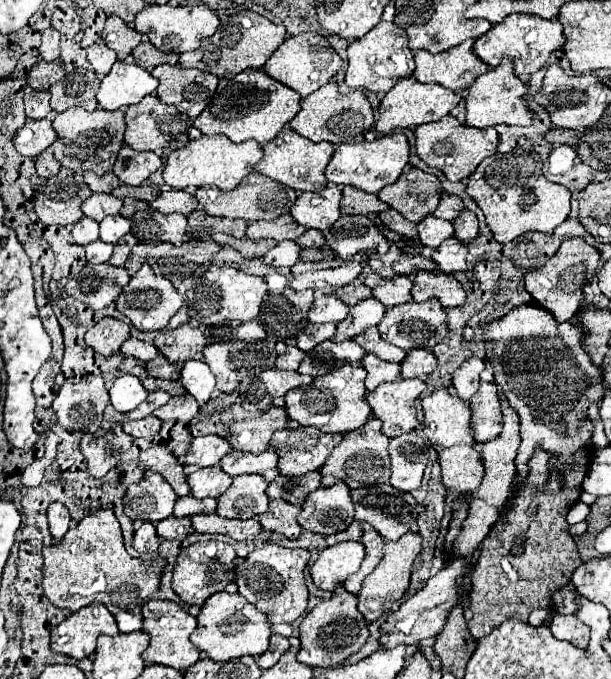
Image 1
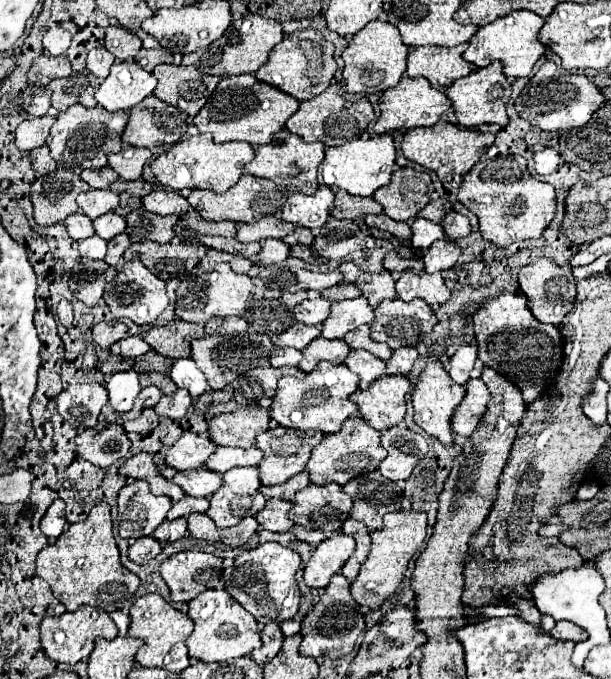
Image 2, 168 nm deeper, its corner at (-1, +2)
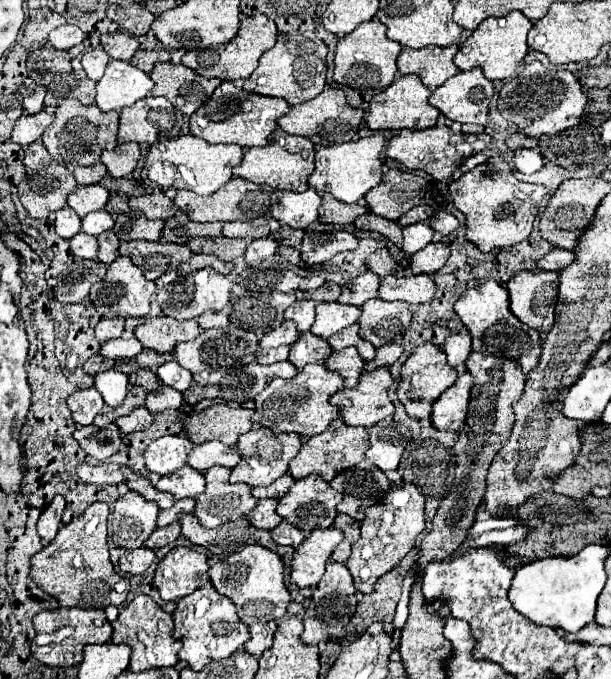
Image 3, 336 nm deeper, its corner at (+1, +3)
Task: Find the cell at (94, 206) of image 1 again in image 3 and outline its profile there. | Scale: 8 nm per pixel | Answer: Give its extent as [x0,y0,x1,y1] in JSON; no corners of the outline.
[68,184,110,218]

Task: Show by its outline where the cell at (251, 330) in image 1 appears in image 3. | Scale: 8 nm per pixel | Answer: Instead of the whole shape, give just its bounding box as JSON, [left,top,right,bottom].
[198,312,230,328]

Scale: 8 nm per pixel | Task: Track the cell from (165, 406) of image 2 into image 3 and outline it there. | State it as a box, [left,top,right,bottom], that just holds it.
[144,386,182,412]

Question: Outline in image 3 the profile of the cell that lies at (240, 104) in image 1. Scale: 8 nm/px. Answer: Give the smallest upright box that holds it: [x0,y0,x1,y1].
[190,82,290,148]

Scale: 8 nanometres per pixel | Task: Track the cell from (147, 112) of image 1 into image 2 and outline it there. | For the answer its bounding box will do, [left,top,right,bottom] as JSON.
[122,95,188,149]

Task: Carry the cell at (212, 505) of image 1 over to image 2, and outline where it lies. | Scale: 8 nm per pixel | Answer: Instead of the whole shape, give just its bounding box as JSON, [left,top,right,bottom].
[168,495,208,521]

